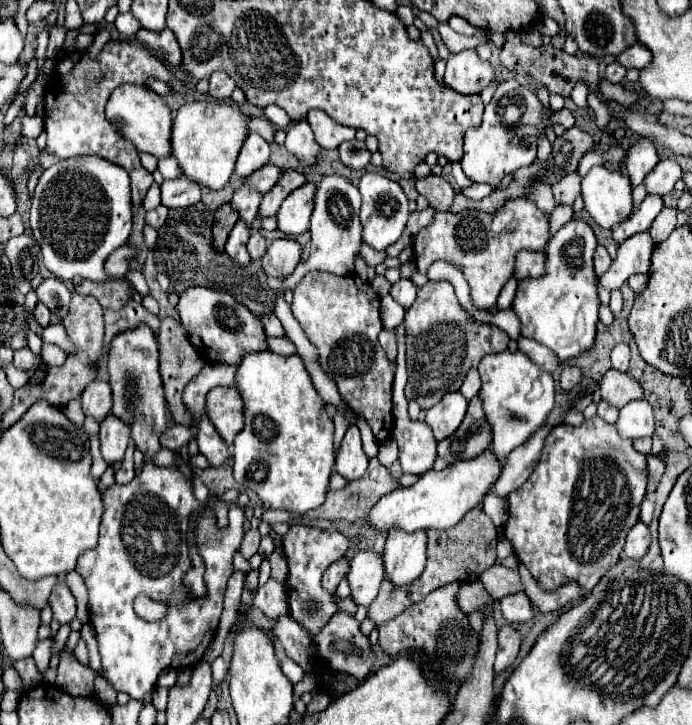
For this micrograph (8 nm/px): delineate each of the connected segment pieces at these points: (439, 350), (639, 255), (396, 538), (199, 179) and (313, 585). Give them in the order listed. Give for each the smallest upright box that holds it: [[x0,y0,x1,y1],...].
[[405,281,509,411],[599,231,655,291],[383,529,427,587],[171,103,247,189],[283,525,349,633]]

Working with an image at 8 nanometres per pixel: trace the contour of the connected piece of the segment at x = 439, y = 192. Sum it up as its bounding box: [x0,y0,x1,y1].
[415,175,457,211]

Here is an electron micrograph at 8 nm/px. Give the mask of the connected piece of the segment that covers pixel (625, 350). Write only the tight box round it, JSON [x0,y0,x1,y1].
[611,345,631,371]

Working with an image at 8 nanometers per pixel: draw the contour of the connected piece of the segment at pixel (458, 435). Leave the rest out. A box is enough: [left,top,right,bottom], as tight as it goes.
[437,397,491,465]

